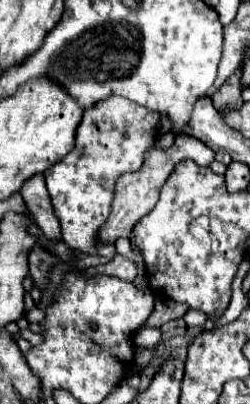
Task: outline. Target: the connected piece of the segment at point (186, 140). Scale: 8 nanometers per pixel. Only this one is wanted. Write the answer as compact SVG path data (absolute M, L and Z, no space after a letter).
M187 134L175 136L173 146L169 146L169 148L153 146L151 150L147 150L143 166L139 170L131 172L131 174L123 174L123 178L117 180L115 202L111 204L111 218L107 220L107 226L103 230L99 230L99 236L103 238L103 242L107 242L107 240L115 242L117 238L129 238L129 234L133 230L133 224L137 220L141 220L157 204L159 190L165 184L165 180L169 178L169 174L173 172L175 164L179 160L187 160L187 158L195 160L199 166L209 166L215 158L215 152L211 148L207 148L201 140L197 140L193 136L187 136Z

